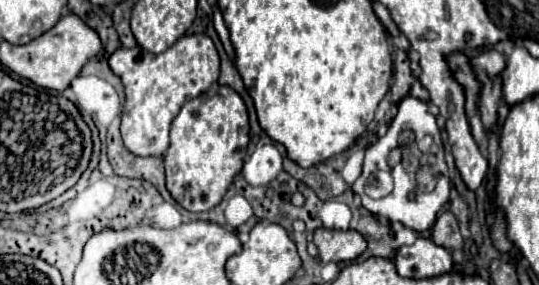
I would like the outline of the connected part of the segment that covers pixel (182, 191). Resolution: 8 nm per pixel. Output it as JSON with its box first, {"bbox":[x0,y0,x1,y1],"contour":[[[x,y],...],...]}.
{"bbox":[164,85,250,213],"contour":[[[218,85],[214,89],[208,89],[200,97],[184,103],[180,113],[172,119],[170,147],[164,155],[166,189],[176,199],[176,203],[180,203],[186,211],[192,211],[192,213],[210,211],[212,207],[216,207],[222,201],[222,197],[224,197],[228,185],[232,183],[234,175],[240,173],[240,169],[242,169],[242,163],[244,163],[242,157],[246,157],[248,133],[250,133],[250,125],[248,125],[246,105],[240,99],[240,95],[230,87]]]}

